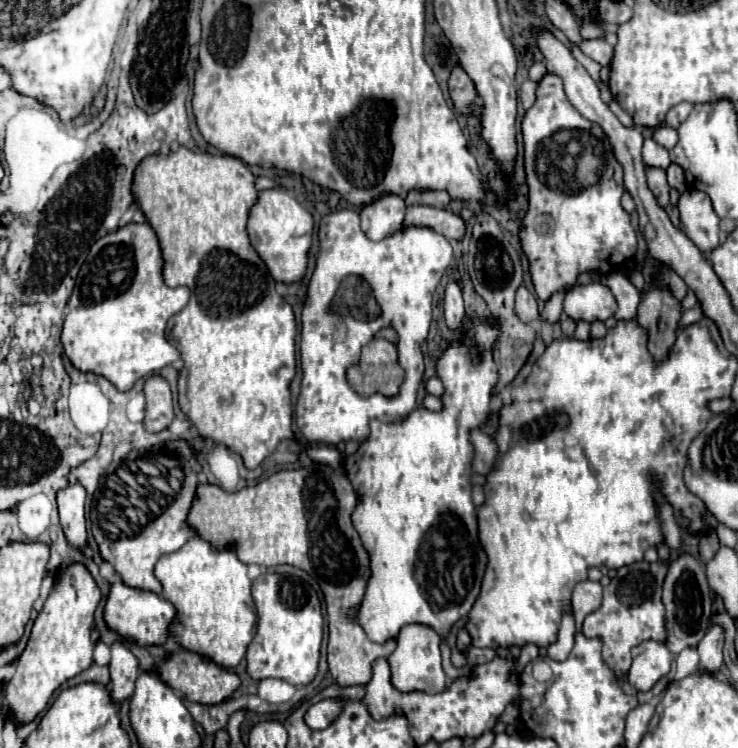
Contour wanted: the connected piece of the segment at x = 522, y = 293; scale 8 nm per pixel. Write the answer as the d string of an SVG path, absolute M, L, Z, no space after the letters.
M520 285L518 291L516 291L516 305L514 305L514 309L516 309L516 315L518 315L524 323L536 319L538 313L540 313L534 295L532 295L524 285Z

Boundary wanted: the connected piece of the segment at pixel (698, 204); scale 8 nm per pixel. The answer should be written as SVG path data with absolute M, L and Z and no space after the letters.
M688 189L682 193L678 209L686 235L694 241L702 255L710 255L710 251L718 247L720 219L714 213L708 195L696 189Z

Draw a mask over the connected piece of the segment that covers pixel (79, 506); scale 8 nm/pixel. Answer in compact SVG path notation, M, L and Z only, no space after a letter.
M74 483L74 485L58 491L60 523L64 527L64 535L66 535L68 543L76 549L84 549L86 541L88 541L84 499L86 499L86 489L80 483Z

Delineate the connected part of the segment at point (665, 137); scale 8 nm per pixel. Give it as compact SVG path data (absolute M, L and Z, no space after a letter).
M660 125L660 127L656 127L656 129L652 131L652 139L654 139L658 145L662 145L662 147L672 149L672 147L676 145L676 141L678 141L678 135L676 135L676 131L674 131L672 127Z

